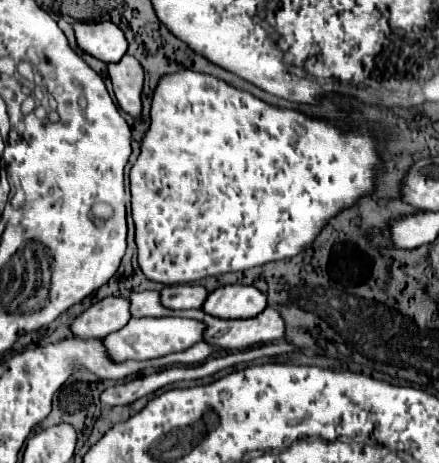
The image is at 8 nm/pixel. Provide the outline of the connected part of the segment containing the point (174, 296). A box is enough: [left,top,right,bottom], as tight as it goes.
[161,284,209,310]

